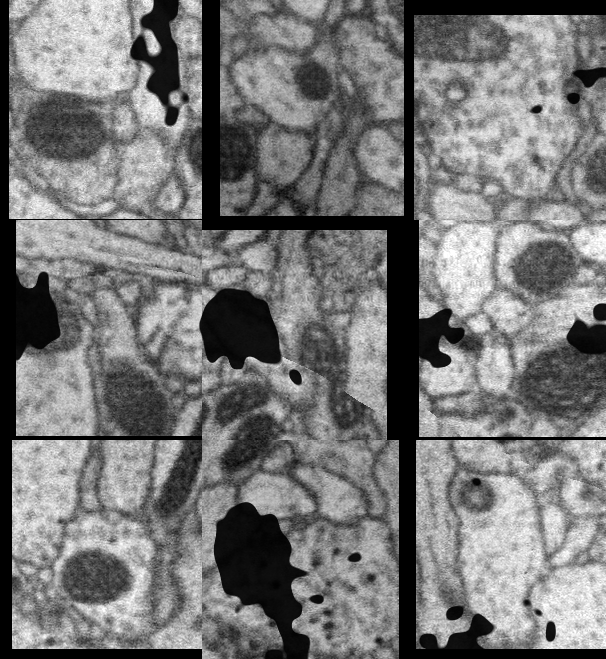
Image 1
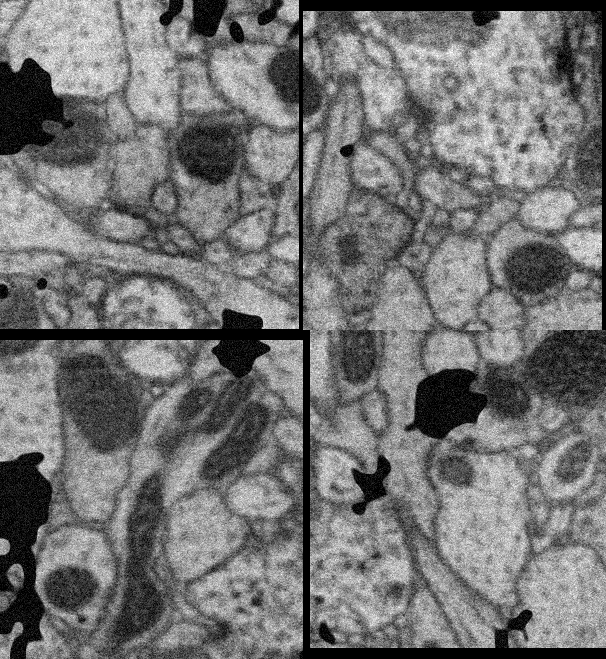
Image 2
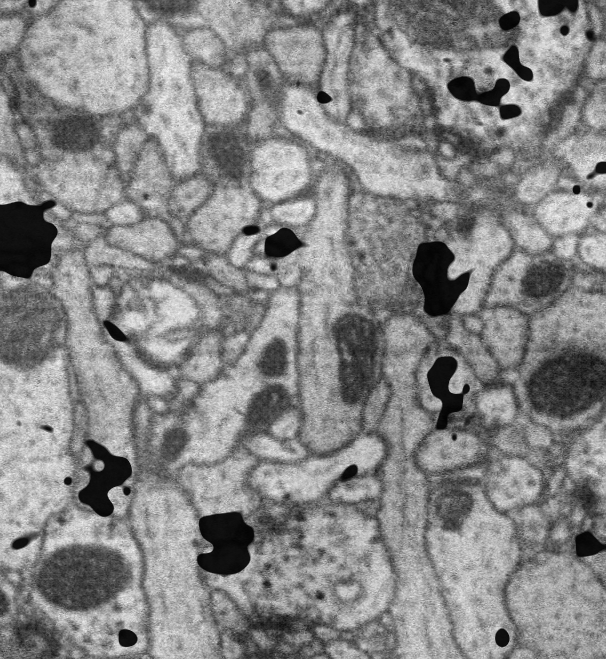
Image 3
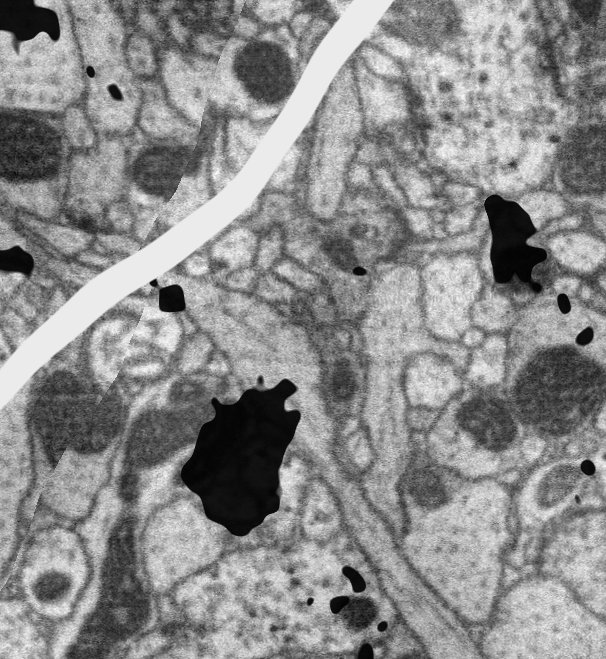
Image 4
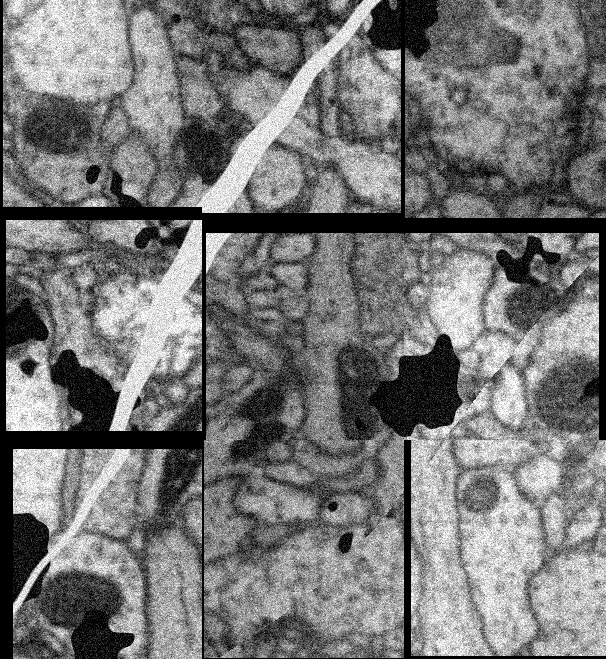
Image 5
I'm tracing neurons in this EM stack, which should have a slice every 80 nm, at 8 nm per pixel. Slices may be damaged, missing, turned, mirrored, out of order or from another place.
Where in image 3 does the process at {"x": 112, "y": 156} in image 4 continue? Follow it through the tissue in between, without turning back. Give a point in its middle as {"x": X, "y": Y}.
{"x": 151, "y": 185}

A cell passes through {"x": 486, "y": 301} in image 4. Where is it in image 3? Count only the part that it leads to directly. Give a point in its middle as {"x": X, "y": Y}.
{"x": 506, "y": 331}

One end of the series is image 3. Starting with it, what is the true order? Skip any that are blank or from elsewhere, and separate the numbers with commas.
3, 5, 1, 2, 4

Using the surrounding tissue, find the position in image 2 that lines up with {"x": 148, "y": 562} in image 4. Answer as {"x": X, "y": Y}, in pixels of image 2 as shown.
{"x": 165, "y": 565}

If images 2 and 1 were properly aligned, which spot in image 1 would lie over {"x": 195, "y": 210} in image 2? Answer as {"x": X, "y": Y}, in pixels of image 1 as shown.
{"x": 197, "y": 212}

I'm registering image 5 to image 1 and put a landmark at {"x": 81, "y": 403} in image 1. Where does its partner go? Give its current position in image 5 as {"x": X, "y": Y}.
{"x": 40, "y": 398}

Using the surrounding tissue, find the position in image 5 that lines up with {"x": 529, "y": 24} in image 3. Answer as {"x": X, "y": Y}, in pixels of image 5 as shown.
{"x": 530, "y": 39}

